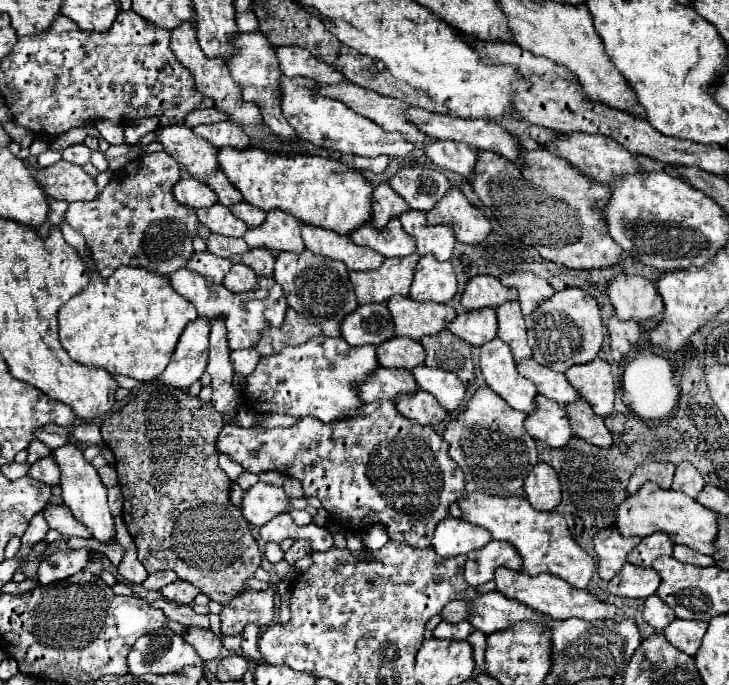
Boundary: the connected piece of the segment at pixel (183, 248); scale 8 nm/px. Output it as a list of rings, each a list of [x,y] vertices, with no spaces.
[[[164,151],[156,153],[144,153],[130,161],[126,167],[118,171],[118,175],[112,175],[110,183],[104,187],[104,191],[94,201],[76,201],[70,203],[66,211],[66,221],[80,229],[84,235],[92,259],[96,263],[96,269],[102,277],[110,277],[120,265],[146,265],[146,271],[158,273],[158,275],[170,275],[180,267],[186,267],[188,257],[192,257],[192,239],[198,233],[200,221],[196,217],[196,211],[180,205],[172,197],[172,185],[180,179],[180,165],[168,157]]]

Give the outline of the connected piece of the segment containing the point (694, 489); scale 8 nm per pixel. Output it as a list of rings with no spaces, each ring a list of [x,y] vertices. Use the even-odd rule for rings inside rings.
[[[680,463],[676,467],[674,483],[672,483],[674,491],[682,491],[688,497],[698,497],[698,493],[702,491],[702,487],[704,487],[704,479],[696,471],[696,467],[692,467],[690,463]]]

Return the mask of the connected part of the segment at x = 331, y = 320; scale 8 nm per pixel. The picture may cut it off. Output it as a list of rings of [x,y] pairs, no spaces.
[[[304,249],[302,253],[278,253],[274,265],[274,279],[276,283],[280,283],[288,305],[314,325],[320,325],[326,337],[340,337],[342,319],[354,309],[358,309],[346,265],[340,261],[324,259],[322,255],[312,253],[310,249]]]

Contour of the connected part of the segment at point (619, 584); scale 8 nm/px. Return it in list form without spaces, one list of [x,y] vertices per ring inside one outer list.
[[[626,563],[610,581],[608,591],[618,597],[646,599],[656,593],[660,585],[660,575],[652,567],[638,567]]]

